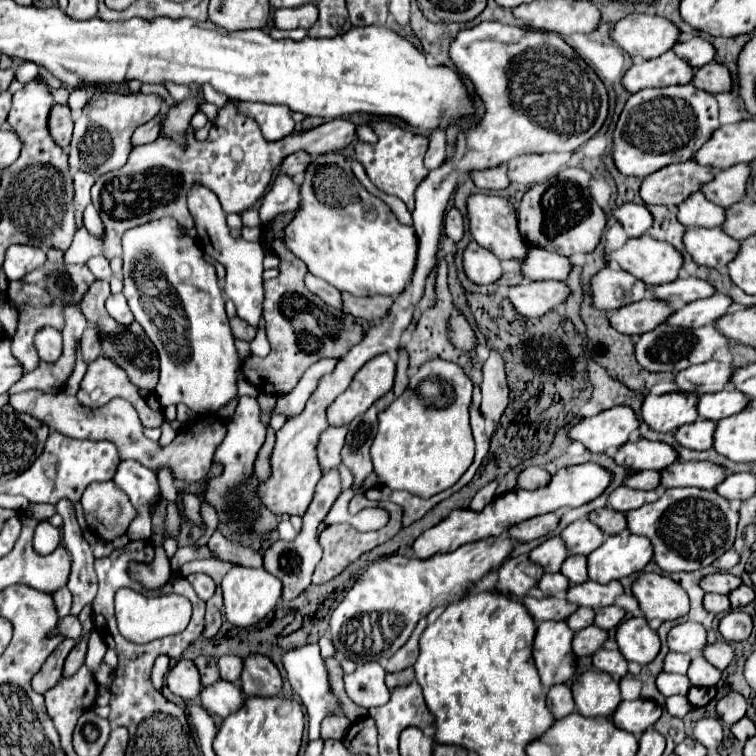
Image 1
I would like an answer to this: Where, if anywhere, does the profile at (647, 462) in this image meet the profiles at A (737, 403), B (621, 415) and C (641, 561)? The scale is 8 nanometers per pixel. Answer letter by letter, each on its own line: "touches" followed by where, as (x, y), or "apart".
A: apart
B: touches (626, 441)
C: apart

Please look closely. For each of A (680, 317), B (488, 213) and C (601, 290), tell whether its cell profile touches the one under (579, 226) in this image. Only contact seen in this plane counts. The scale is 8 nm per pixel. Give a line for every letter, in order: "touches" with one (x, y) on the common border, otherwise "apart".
A: apart
B: touches (520, 230)
C: apart

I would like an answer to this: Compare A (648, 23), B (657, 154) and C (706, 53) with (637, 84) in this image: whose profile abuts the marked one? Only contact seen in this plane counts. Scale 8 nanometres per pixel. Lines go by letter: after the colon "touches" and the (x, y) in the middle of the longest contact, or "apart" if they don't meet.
A: touches (654, 57)
B: touches (661, 87)
C: touches (683, 59)

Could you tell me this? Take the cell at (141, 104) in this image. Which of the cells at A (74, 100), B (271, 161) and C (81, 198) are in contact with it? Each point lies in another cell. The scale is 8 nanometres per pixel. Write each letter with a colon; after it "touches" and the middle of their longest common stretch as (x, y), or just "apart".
A: touches (84, 106)
B: touches (119, 167)
C: touches (85, 171)

